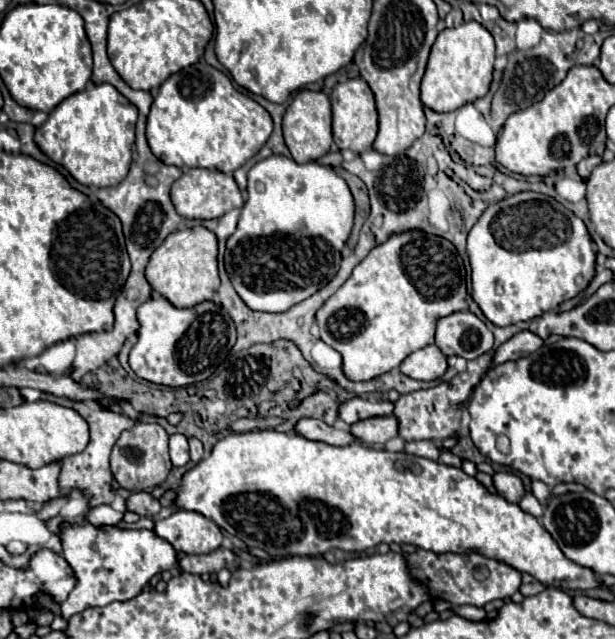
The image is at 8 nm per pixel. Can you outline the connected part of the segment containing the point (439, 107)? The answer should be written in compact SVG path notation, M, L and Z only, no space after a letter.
M477 21L443 29L431 49L425 77L421 81L421 101L433 111L455 111L465 103L473 103L489 91L495 61L493 35Z

